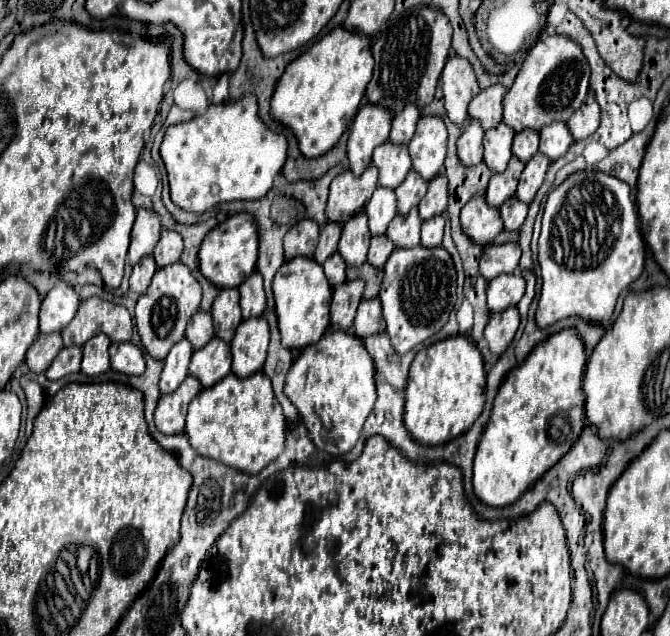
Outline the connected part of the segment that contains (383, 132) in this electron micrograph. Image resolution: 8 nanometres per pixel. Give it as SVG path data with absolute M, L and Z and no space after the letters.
M365 104L359 108L347 140L349 166L355 176L363 174L363 170L371 164L373 150L387 142L389 128L391 114L385 108L375 108L375 104Z

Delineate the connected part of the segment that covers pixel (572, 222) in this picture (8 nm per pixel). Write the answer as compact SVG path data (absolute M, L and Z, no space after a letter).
M581 170L571 174L561 186L557 186L545 204L543 226L539 236L539 266L543 276L543 290L537 308L537 326L547 328L563 318L581 316L591 324L611 324L611 316L619 294L643 272L645 242L639 232L637 210L631 200L629 186L599 170Z

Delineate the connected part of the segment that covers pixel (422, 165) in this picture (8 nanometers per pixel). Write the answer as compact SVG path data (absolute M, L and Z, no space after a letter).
M423 116L407 148L413 160L413 170L423 180L433 180L443 166L443 156L447 152L447 128L443 118Z

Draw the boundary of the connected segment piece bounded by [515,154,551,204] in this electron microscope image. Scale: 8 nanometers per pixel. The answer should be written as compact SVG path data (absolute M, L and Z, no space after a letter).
M535 154L531 158L531 162L525 164L525 170L523 170L521 180L519 180L519 188L515 192L515 196L521 202L529 204L533 200L533 196L537 194L537 190L543 184L543 178L545 178L545 172L547 172L549 164L551 164L551 160L547 156L543 156L543 154Z

